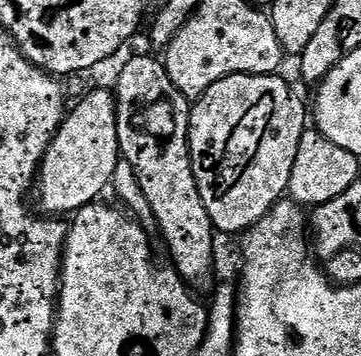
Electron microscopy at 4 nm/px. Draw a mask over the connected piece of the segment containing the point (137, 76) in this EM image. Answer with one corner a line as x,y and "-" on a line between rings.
135,55
119,71
119,80
113,86
115,96
115,112
117,113
117,137
119,138
119,154
133,167
141,190
149,201
153,214
157,217
159,234
162,241
167,242
167,251
171,254
170,266
183,278
183,282
192,289
203,287
211,279
215,271
215,238
217,232
211,224
209,213
205,209
205,201
201,201
201,193
197,189
197,181
193,177
191,150
189,149
189,121
192,104
173,85
167,75
166,66
159,63
151,55

